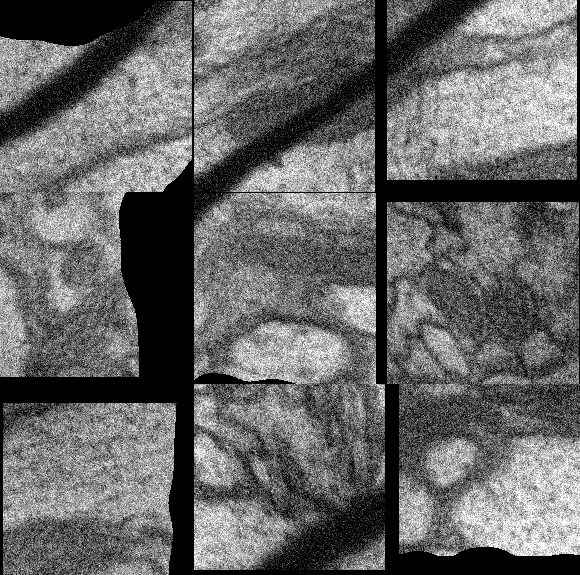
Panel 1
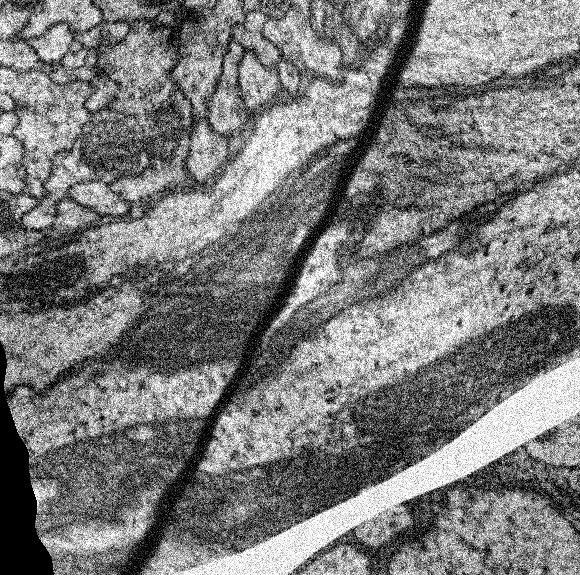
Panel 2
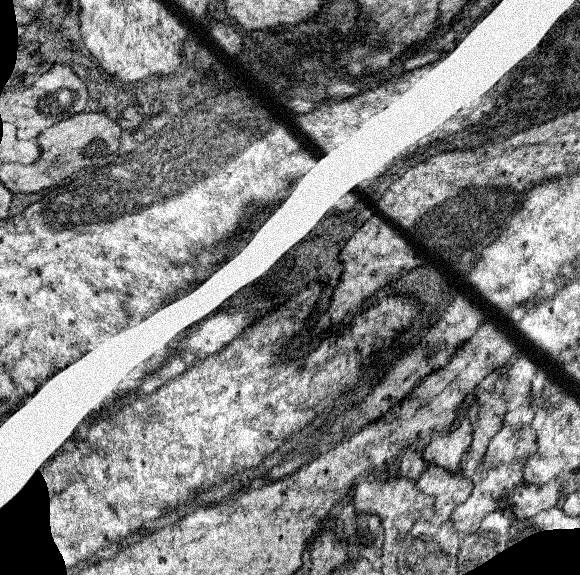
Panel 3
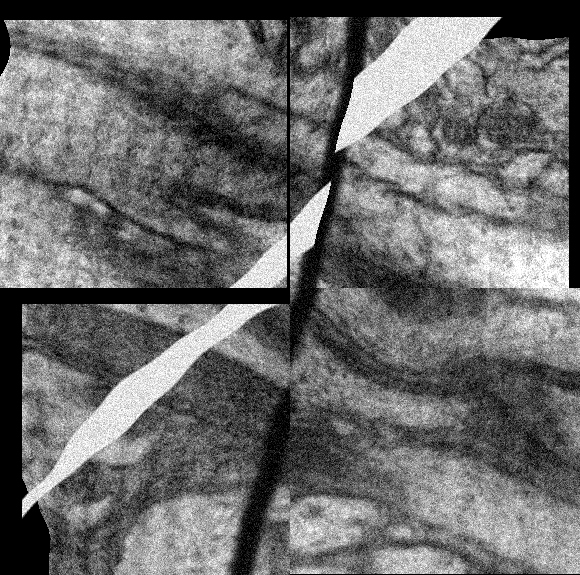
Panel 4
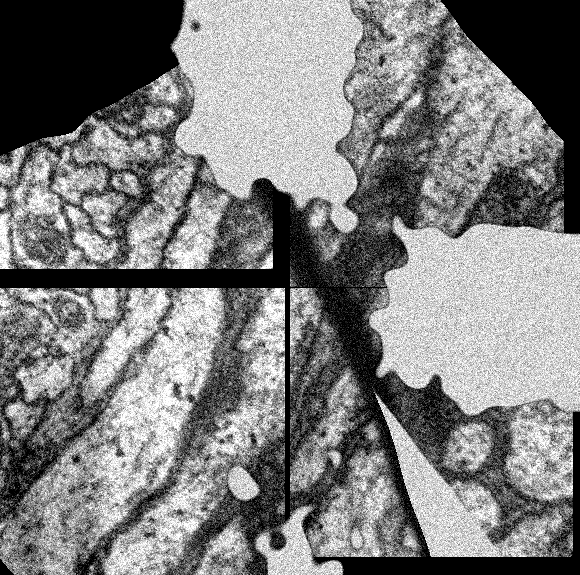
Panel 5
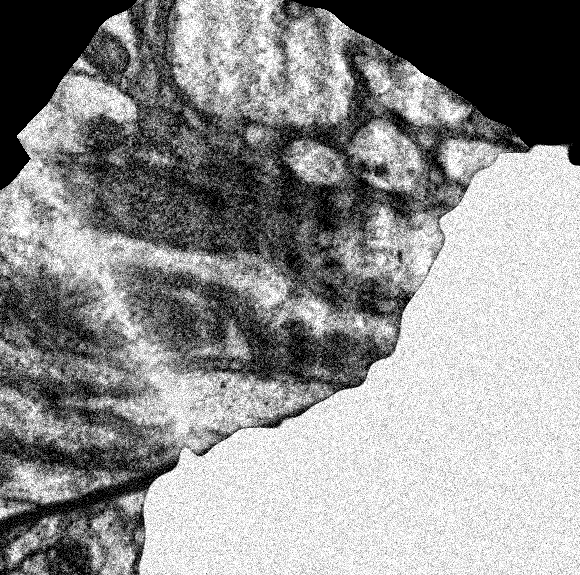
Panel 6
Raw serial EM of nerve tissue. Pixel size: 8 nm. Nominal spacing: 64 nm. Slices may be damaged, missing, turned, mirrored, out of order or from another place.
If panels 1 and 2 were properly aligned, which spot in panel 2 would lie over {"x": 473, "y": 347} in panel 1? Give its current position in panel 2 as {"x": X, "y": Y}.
{"x": 132, "y": 182}

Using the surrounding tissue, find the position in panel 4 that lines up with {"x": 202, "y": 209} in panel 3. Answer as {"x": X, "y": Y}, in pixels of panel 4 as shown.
{"x": 259, "y": 355}

